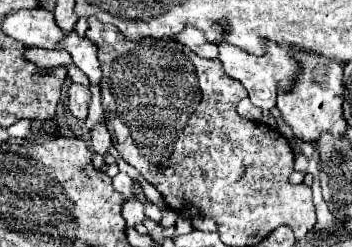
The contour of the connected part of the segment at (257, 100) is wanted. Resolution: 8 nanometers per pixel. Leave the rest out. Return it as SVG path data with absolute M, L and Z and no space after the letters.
M219 45L219 61L223 63L223 69L229 77L243 83L243 87L249 93L249 99L255 107L269 111L276 106L277 93L279 91L291 91L293 83L299 75L299 63L293 57L289 49L283 49L281 45L269 45L267 55L255 57L243 49L235 49L233 45Z

